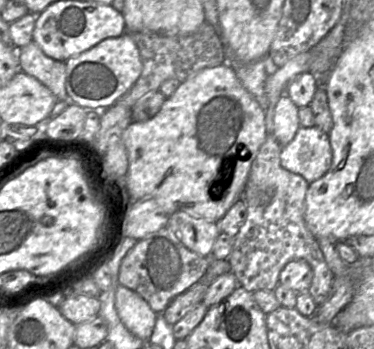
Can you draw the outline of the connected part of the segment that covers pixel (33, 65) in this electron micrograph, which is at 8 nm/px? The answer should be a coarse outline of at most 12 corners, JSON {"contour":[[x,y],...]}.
{"contour":[[33,41],[17,51],[20,71],[68,100],[65,62]]}

